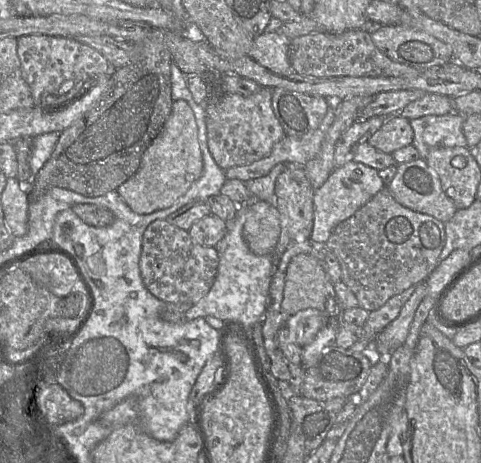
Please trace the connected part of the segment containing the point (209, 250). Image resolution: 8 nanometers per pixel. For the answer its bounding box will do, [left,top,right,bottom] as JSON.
[139,219,218,304]

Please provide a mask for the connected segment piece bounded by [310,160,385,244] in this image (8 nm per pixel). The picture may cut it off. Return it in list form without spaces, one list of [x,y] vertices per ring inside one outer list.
[[[351,160],[335,168],[325,183],[314,191],[313,228],[310,240],[325,244],[339,223],[351,217],[383,187],[385,184],[378,176],[378,170],[363,163]]]

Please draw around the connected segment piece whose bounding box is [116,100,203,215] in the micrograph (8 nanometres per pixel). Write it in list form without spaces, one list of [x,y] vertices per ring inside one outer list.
[[[185,100],[173,102],[162,130],[145,150],[140,167],[116,191],[137,214],[145,215],[170,207],[184,195],[203,170],[202,152],[194,113]]]

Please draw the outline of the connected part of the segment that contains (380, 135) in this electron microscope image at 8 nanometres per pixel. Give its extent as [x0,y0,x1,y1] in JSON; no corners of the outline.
[368,114,414,154]

